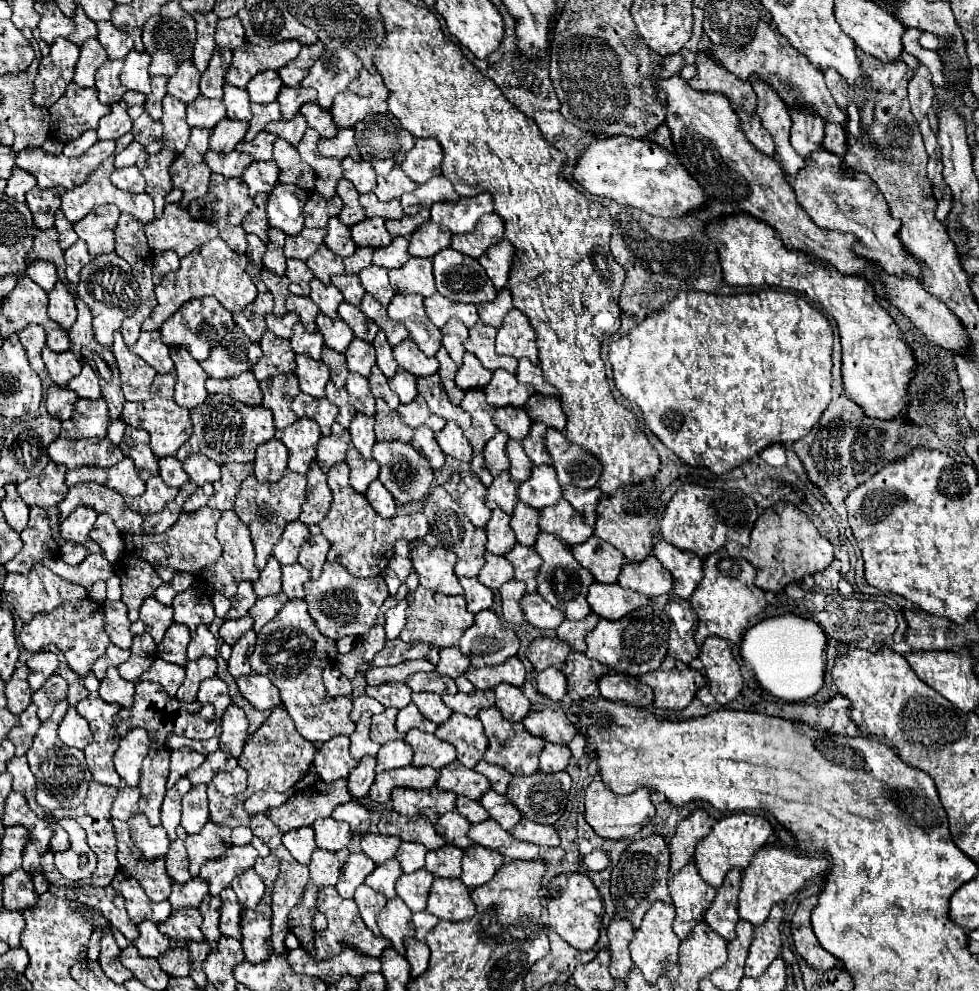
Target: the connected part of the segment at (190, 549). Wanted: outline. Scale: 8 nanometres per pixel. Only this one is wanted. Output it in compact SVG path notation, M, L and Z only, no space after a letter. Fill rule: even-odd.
M204 506L198 512L190 512L190 514L182 512L178 522L162 534L122 534L122 540L126 544L124 546L126 554L142 556L142 560L148 560L164 582L170 582L174 572L178 570L200 576L204 568L214 564L222 556L222 544L216 538L218 516L220 516L218 510Z

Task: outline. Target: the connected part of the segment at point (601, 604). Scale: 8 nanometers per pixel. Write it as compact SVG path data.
M594 582L588 590L588 604L600 618L614 622L640 606L650 606L650 598L634 590L626 590L620 584Z

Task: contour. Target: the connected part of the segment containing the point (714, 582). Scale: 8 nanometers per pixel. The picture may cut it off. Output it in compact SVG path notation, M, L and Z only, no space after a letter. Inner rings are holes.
M724 548L706 556L704 560L704 578L694 590L690 604L698 616L698 628L694 640L700 646L708 636L724 638L732 644L742 640L742 634L748 630L750 618L758 616L766 608L764 592L754 584L756 570L744 558L732 558Z

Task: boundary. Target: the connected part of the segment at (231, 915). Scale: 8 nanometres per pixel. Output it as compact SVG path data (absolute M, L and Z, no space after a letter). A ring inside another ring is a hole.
M224 888L220 892L220 898L222 898L222 908L220 908L220 932L224 936L232 936L236 940L240 940L240 902L234 894L232 888Z

